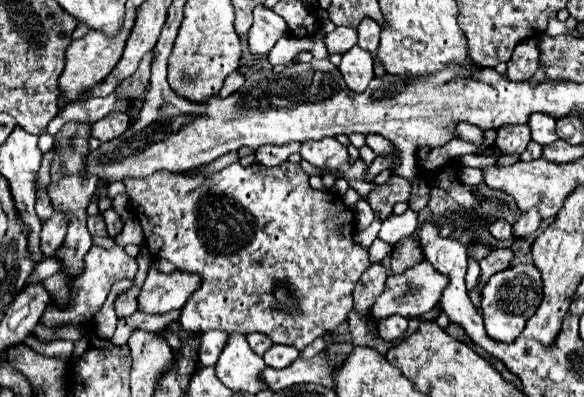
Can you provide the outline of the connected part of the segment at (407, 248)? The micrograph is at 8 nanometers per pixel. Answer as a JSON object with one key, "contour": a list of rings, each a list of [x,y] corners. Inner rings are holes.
{"contour":[[[407,238],[395,244],[395,252],[393,252],[393,260],[391,260],[391,270],[393,274],[401,274],[403,270],[407,270],[409,266],[417,264],[417,260],[423,260],[423,250],[419,246],[419,242]]]}

